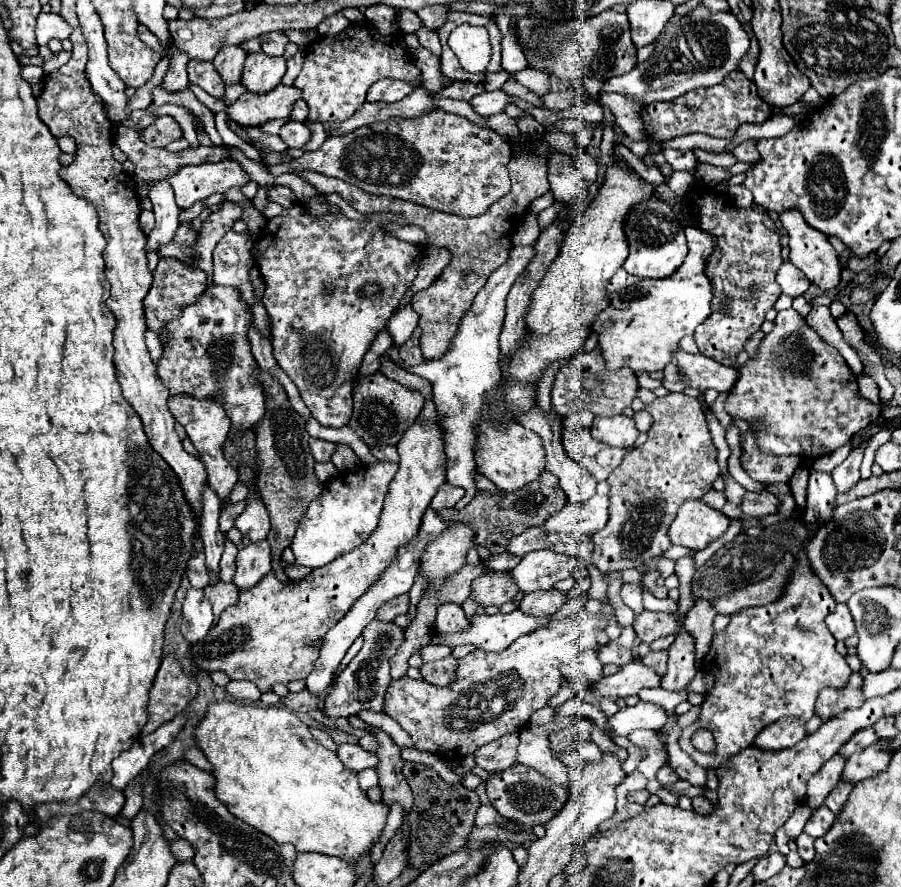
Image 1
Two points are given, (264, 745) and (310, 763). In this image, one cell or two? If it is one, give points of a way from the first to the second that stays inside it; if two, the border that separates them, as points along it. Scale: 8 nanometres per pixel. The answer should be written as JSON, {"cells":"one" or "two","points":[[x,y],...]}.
{"cells":"one","points":[[290,744]]}

